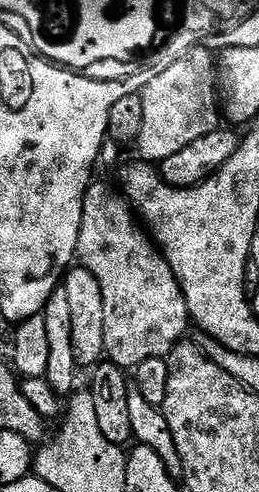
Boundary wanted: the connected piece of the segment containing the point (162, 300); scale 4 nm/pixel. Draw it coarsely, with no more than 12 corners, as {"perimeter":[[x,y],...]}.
{"perimeter":[[114,185],[87,187],[77,258],[106,357],[166,358],[189,327],[173,268]]}

